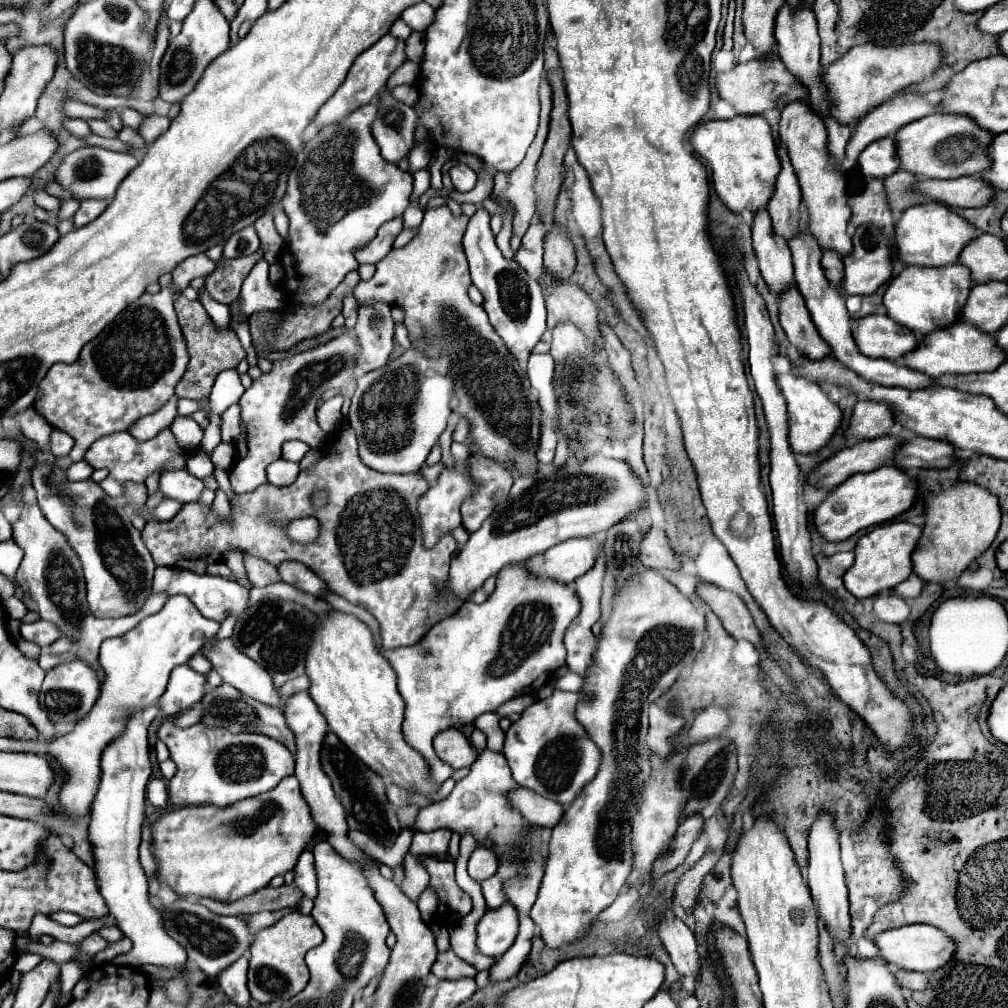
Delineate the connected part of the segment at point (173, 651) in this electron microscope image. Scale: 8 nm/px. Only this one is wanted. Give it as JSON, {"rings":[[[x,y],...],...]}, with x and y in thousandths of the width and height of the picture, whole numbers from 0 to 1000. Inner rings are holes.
{"rings":[[[171,590],[157,608],[143,612],[141,620],[137,618],[125,630],[101,638],[99,660],[105,666],[105,676],[95,699],[69,727],[56,731],[48,739],[48,747],[58,753],[63,765],[67,765],[67,775],[60,785],[60,801],[65,811],[81,811],[89,805],[89,797],[93,795],[99,777],[99,749],[103,739],[123,725],[127,709],[155,697],[165,684],[169,666],[175,660],[187,658],[204,634],[214,632],[216,624],[218,618],[200,612],[185,590]]]}

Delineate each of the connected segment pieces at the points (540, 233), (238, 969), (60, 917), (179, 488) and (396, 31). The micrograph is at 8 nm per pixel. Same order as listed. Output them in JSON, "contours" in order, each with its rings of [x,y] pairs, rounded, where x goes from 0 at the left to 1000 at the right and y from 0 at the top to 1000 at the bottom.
{"contours":[[[[530,215],[524,231],[518,237],[518,243],[514,247],[514,251],[510,253],[510,259],[528,275],[528,277],[536,277],[538,273],[538,251],[540,251],[540,223],[536,223],[536,217]]],[[[238,949],[230,955],[222,965],[216,967],[218,981],[228,989],[230,995],[238,999],[248,999],[248,983],[244,977],[244,963],[246,963],[246,949]]],[[[60,904],[60,906],[52,906],[52,908],[48,908],[52,914],[58,914],[60,918],[75,918],[75,916],[79,916],[79,914],[83,914],[81,910],[75,910],[73,906],[63,906],[63,904]]],[[[169,465],[169,467],[163,467],[159,471],[159,477],[157,477],[157,485],[163,489],[163,493],[169,493],[169,495],[175,495],[179,499],[192,499],[196,497],[200,485],[202,485],[202,479],[192,473],[190,469],[187,469],[187,465]]],[[[395,19],[395,21],[389,25],[389,29],[387,29],[387,35],[393,37],[393,39],[399,39],[399,41],[405,39],[407,33],[409,33],[409,29],[407,29],[399,19]]]]}

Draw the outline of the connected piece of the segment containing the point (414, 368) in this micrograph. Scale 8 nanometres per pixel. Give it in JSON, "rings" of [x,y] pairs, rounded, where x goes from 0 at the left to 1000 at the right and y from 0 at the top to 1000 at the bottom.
{"rings":[[[411,344],[399,350],[395,356],[385,360],[381,368],[367,368],[355,376],[355,386],[349,394],[345,420],[355,436],[355,449],[361,461],[377,467],[377,469],[413,469],[429,441],[442,426],[442,416],[448,410],[446,394],[448,394],[448,374],[444,372],[444,354],[425,356]]]}

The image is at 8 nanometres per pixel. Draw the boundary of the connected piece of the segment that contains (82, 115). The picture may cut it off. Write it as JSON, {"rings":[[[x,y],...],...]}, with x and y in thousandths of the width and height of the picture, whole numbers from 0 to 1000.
{"rings":[[[65,100],[62,104],[62,110],[65,112],[65,116],[77,116],[77,118],[91,118],[91,116],[103,118],[103,114],[105,114],[101,108],[85,104],[85,102],[79,102],[79,100]]]}

